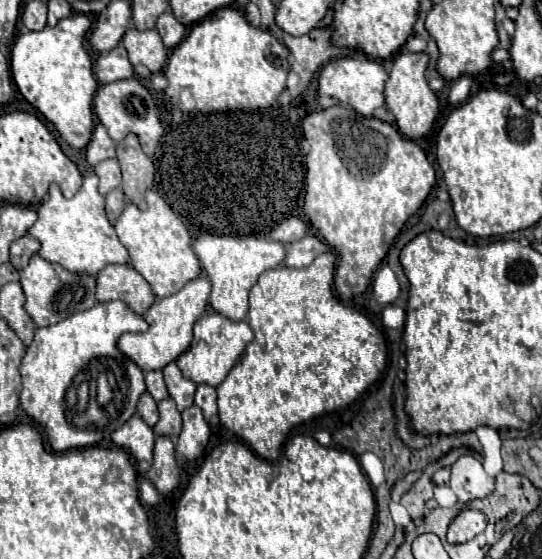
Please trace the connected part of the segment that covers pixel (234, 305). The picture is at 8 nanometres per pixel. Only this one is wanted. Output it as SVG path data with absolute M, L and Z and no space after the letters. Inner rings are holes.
M206 233L194 241L194 253L198 255L202 269L212 281L212 309L226 315L232 321L242 321L248 315L250 289L256 285L258 277L264 271L282 265L286 257L286 247L280 241L264 237L222 237Z

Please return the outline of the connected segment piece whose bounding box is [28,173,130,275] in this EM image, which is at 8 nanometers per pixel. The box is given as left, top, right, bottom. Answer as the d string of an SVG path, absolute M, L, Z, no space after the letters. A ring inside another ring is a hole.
M94 173L86 175L84 185L72 199L66 199L60 187L52 183L48 199L38 209L38 221L36 225L32 225L28 233L42 243L38 253L46 261L64 265L72 273L96 275L106 265L128 263L128 257L130 257L128 249L120 243L112 223L106 217L104 195L100 195L98 191L98 177Z

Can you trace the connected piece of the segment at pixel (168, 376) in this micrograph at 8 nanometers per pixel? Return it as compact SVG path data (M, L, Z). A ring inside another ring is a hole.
M172 363L172 365L166 365L164 367L164 379L166 379L166 385L168 385L168 393L170 397L178 403L178 409L184 411L188 407L194 405L194 393L196 393L196 383L186 379L178 365Z

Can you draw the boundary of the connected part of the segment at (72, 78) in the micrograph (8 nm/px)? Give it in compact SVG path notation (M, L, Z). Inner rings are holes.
M72 15L60 21L56 27L44 27L42 31L28 31L16 37L12 45L12 77L20 93L32 103L48 121L54 123L62 139L74 149L88 145L94 129L92 101L98 89L98 81L92 71L92 61L86 49L86 35L92 29L88 15Z

